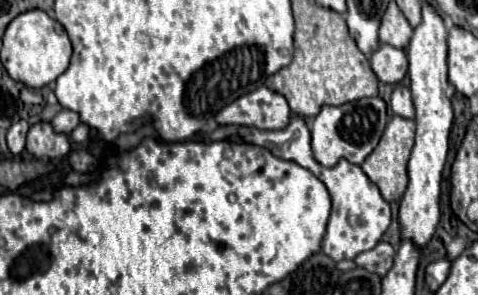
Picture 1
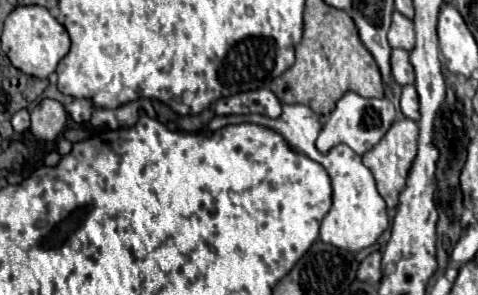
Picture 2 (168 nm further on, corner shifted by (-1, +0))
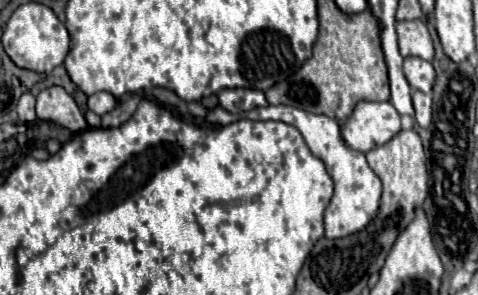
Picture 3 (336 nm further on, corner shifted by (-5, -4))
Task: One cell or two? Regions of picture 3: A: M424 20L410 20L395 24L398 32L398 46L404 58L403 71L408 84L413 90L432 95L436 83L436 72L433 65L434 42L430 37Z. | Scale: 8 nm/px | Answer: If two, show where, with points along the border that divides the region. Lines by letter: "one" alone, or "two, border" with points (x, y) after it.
A: two, border (404, 58), (412, 55), (432, 61)

